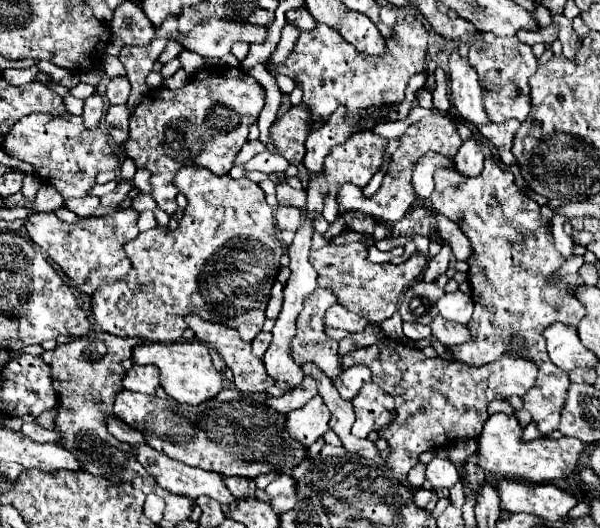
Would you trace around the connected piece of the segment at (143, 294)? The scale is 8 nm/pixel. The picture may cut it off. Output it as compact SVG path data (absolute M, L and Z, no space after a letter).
M182 167L174 177L174 185L188 197L178 229L168 231L166 227L154 227L124 245L124 251L132 261L132 271L122 281L96 289L92 295L94 321L110 335L166 343L166 317L186 317L194 313L202 319L236 329L242 341L252 343L266 321L266 301L270 299L274 277L280 271L282 243L276 237L272 207L266 203L266 195L256 183L248 179L234 181L230 175L218 177L206 167Z

